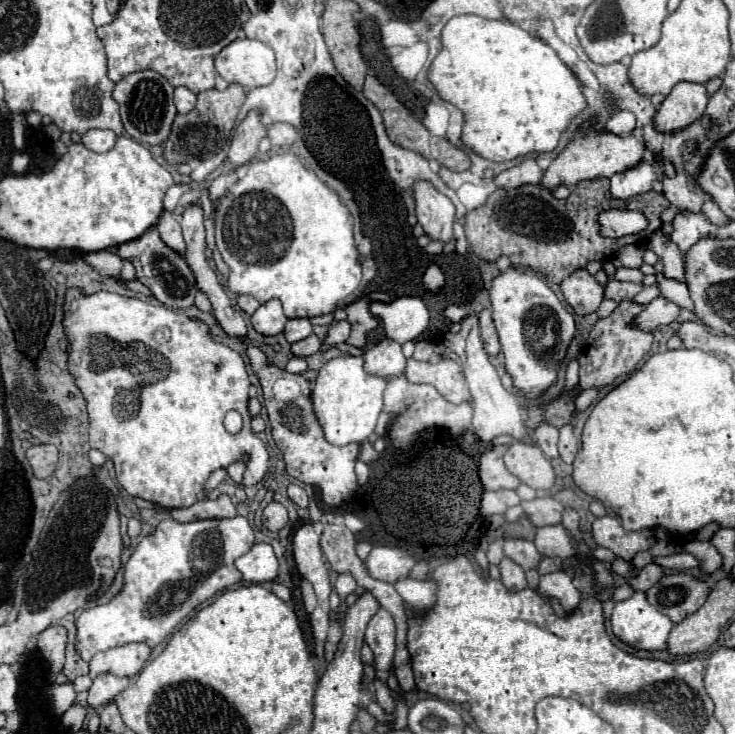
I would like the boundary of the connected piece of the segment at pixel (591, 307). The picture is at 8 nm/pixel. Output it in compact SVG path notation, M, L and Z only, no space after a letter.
M578 269L568 279L564 279L560 283L560 291L576 315L594 313L604 295L602 285L598 285L586 269Z

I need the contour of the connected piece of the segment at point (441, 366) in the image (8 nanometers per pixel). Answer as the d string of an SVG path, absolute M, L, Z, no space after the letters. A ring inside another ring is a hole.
M408 359L406 367L406 379L410 383L428 383L434 385L444 399L450 403L462 403L462 401L472 401L466 377L462 369L458 367L456 361L452 359L442 359L438 363L426 363L426 361L416 361Z

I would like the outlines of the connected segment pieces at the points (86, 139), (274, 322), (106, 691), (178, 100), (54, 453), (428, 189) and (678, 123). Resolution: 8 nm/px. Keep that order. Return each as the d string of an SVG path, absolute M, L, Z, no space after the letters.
M92 129L86 135L82 135L82 143L94 151L94 153L106 153L114 147L116 135L112 131L102 131L102 129Z
M270 299L260 305L252 315L252 327L262 335L278 335L282 333L286 323L286 315L282 311L282 303L278 299Z
M98 675L92 683L92 687L88 689L88 707L98 709L106 703L110 703L122 689L126 689L130 685L130 677L116 677L116 675Z
M176 87L174 103L176 103L178 113L190 113L190 109L194 109L196 105L196 95L186 87Z
M32 445L26 451L26 459L34 469L34 475L38 479L46 479L48 475L54 473L56 463L58 463L58 449L54 445Z
M426 181L416 183L414 199L416 199L416 217L424 233L434 241L442 241L442 243L452 241L454 239L454 231L452 231L454 205L450 203L450 199L438 193Z
M678 83L672 93L664 99L654 115L654 125L662 133L672 133L674 129L684 129L700 119L706 111L708 93L700 83Z

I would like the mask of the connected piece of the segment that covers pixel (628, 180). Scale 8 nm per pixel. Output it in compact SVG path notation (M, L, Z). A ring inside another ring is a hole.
M654 157L652 163L648 161L640 161L636 167L624 171L624 173L616 173L614 177L610 177L610 195L614 199L630 199L634 195L646 193L652 189L652 181L660 179L662 175L674 175L674 167L668 163L662 163L660 157Z

